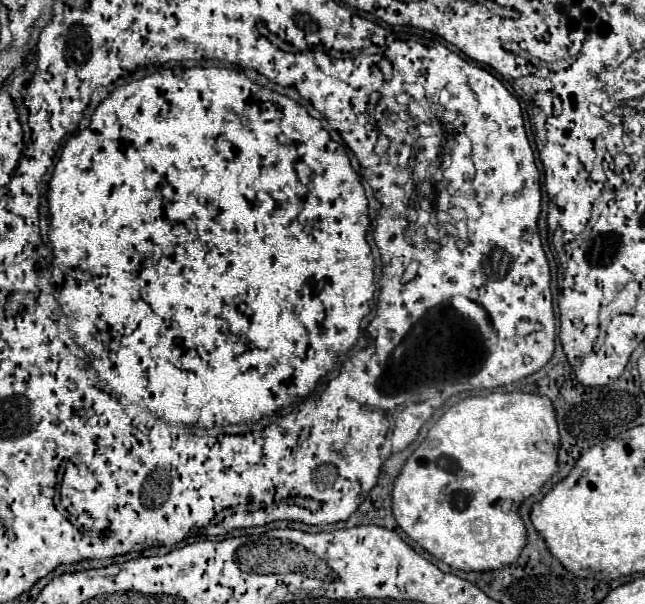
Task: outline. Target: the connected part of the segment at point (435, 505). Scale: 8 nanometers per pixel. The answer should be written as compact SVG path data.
M512 388L504 389L504 392L490 392L490 394L482 394L482 396L468 396L460 402L456 402L454 406L450 406L446 410L446 414L430 428L426 440L418 446L418 450L414 450L414 454L408 458L408 462L404 464L400 476L396 478L394 484L394 492L392 492L392 512L396 516L398 526L424 550L428 550L432 556L436 556L438 560L442 560L444 564L464 570L464 572L484 572L484 570L498 570L504 568L512 562L518 560L520 552L526 546L526 524L518 514L518 506L534 496L540 494L542 486L558 472L558 448L560 448L560 432L558 432L558 422L556 422L556 410L552 406L552 400L548 396L538 396L538 394L526 394L526 392Z

